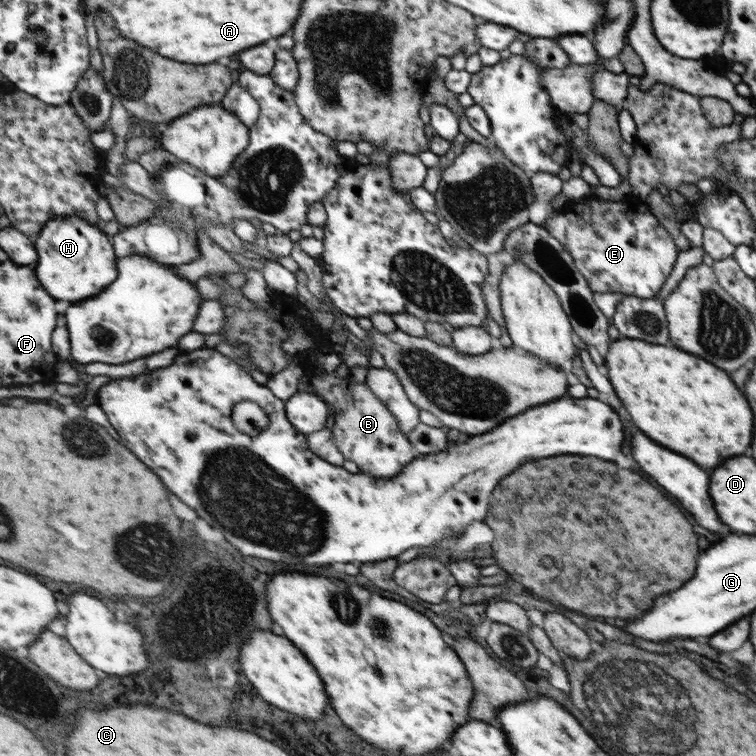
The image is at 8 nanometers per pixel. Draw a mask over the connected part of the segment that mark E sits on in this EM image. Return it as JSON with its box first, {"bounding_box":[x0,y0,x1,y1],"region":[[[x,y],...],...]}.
{"bounding_box":[544,198,677,299],"region":[[[585,198],[567,212],[552,212],[544,223],[544,229],[567,248],[592,293],[621,292],[640,299],[654,298],[676,263],[677,248],[659,221],[649,212],[623,208],[623,202]]]}

